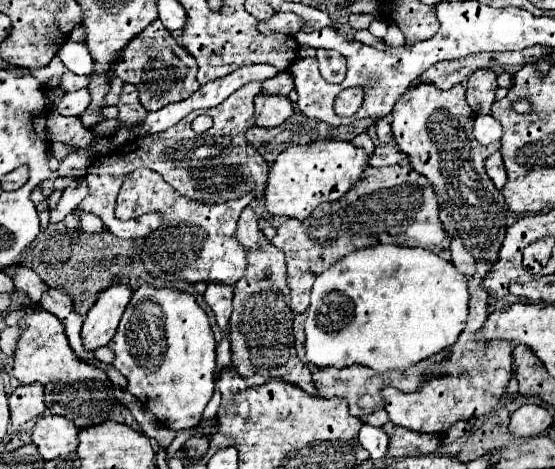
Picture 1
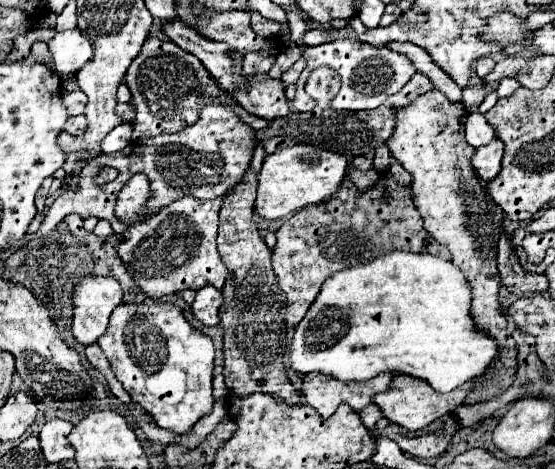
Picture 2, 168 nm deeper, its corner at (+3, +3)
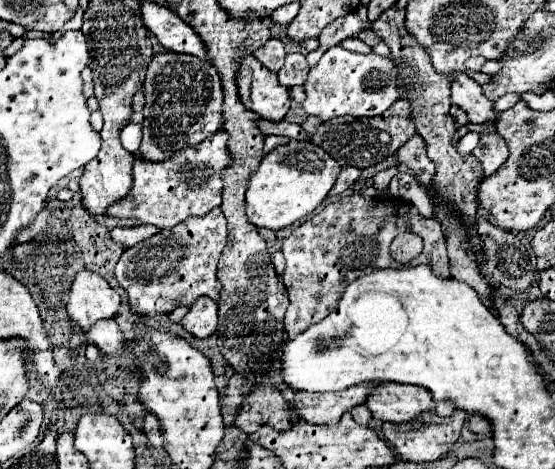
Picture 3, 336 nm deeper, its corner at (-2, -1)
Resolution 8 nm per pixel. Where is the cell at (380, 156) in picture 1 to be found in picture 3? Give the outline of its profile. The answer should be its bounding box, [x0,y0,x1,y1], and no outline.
[330,166,360,198]

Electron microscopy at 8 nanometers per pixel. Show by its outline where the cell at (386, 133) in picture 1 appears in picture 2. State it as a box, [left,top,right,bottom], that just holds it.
[375,144,389,172]

